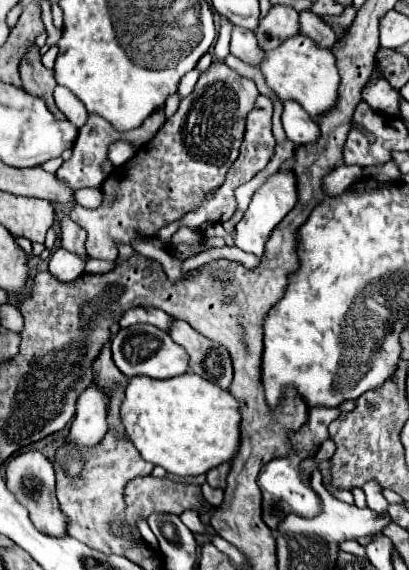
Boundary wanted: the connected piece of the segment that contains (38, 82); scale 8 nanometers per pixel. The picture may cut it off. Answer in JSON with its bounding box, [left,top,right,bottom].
[21,46,66,120]

